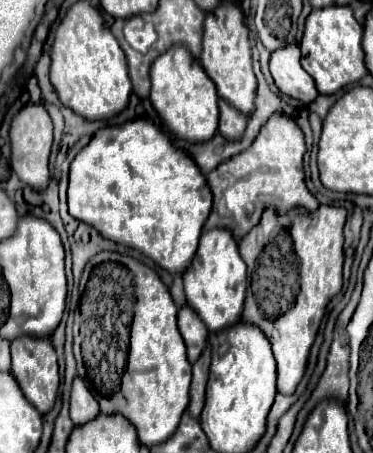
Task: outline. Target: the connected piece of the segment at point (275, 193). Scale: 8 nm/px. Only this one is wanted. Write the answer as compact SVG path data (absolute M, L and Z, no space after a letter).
M281 113L271 115L249 149L223 161L207 175L209 187L213 191L213 207L205 221L205 229L231 229L239 241L255 223L259 223L261 211L267 207L277 209L279 213L289 211L297 205L307 209L317 207L317 199L305 185L303 153L305 139L295 119Z

